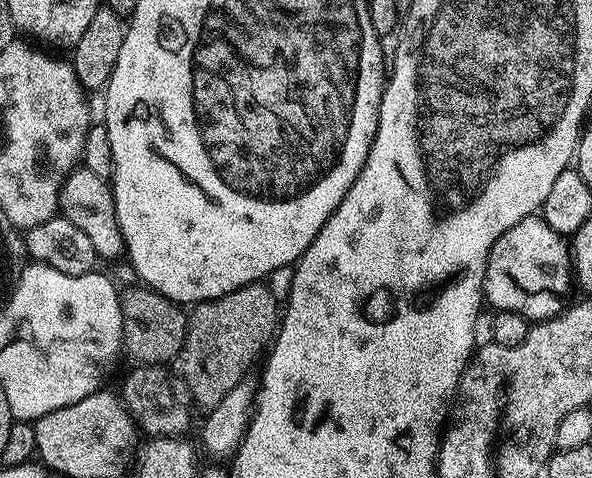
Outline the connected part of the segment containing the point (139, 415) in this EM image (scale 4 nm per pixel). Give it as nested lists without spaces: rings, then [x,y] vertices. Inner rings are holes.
[[[166,365],[133,366],[135,369],[122,381],[120,400],[130,420],[147,438],[175,437],[181,438],[190,429],[190,405],[192,398],[183,382],[169,373]]]

